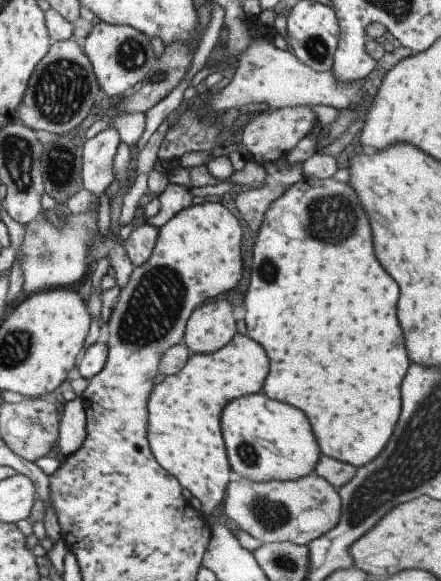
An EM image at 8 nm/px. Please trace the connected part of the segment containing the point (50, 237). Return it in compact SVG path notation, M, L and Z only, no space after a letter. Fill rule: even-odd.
M97 211L91 213L69 213L59 227L53 227L50 221L35 218L24 225L25 234L19 250L21 251L21 270L23 283L21 290L26 295L35 291L47 291L47 289L59 289L59 287L71 287L75 285L87 269L89 257L89 243L91 233L97 229Z

